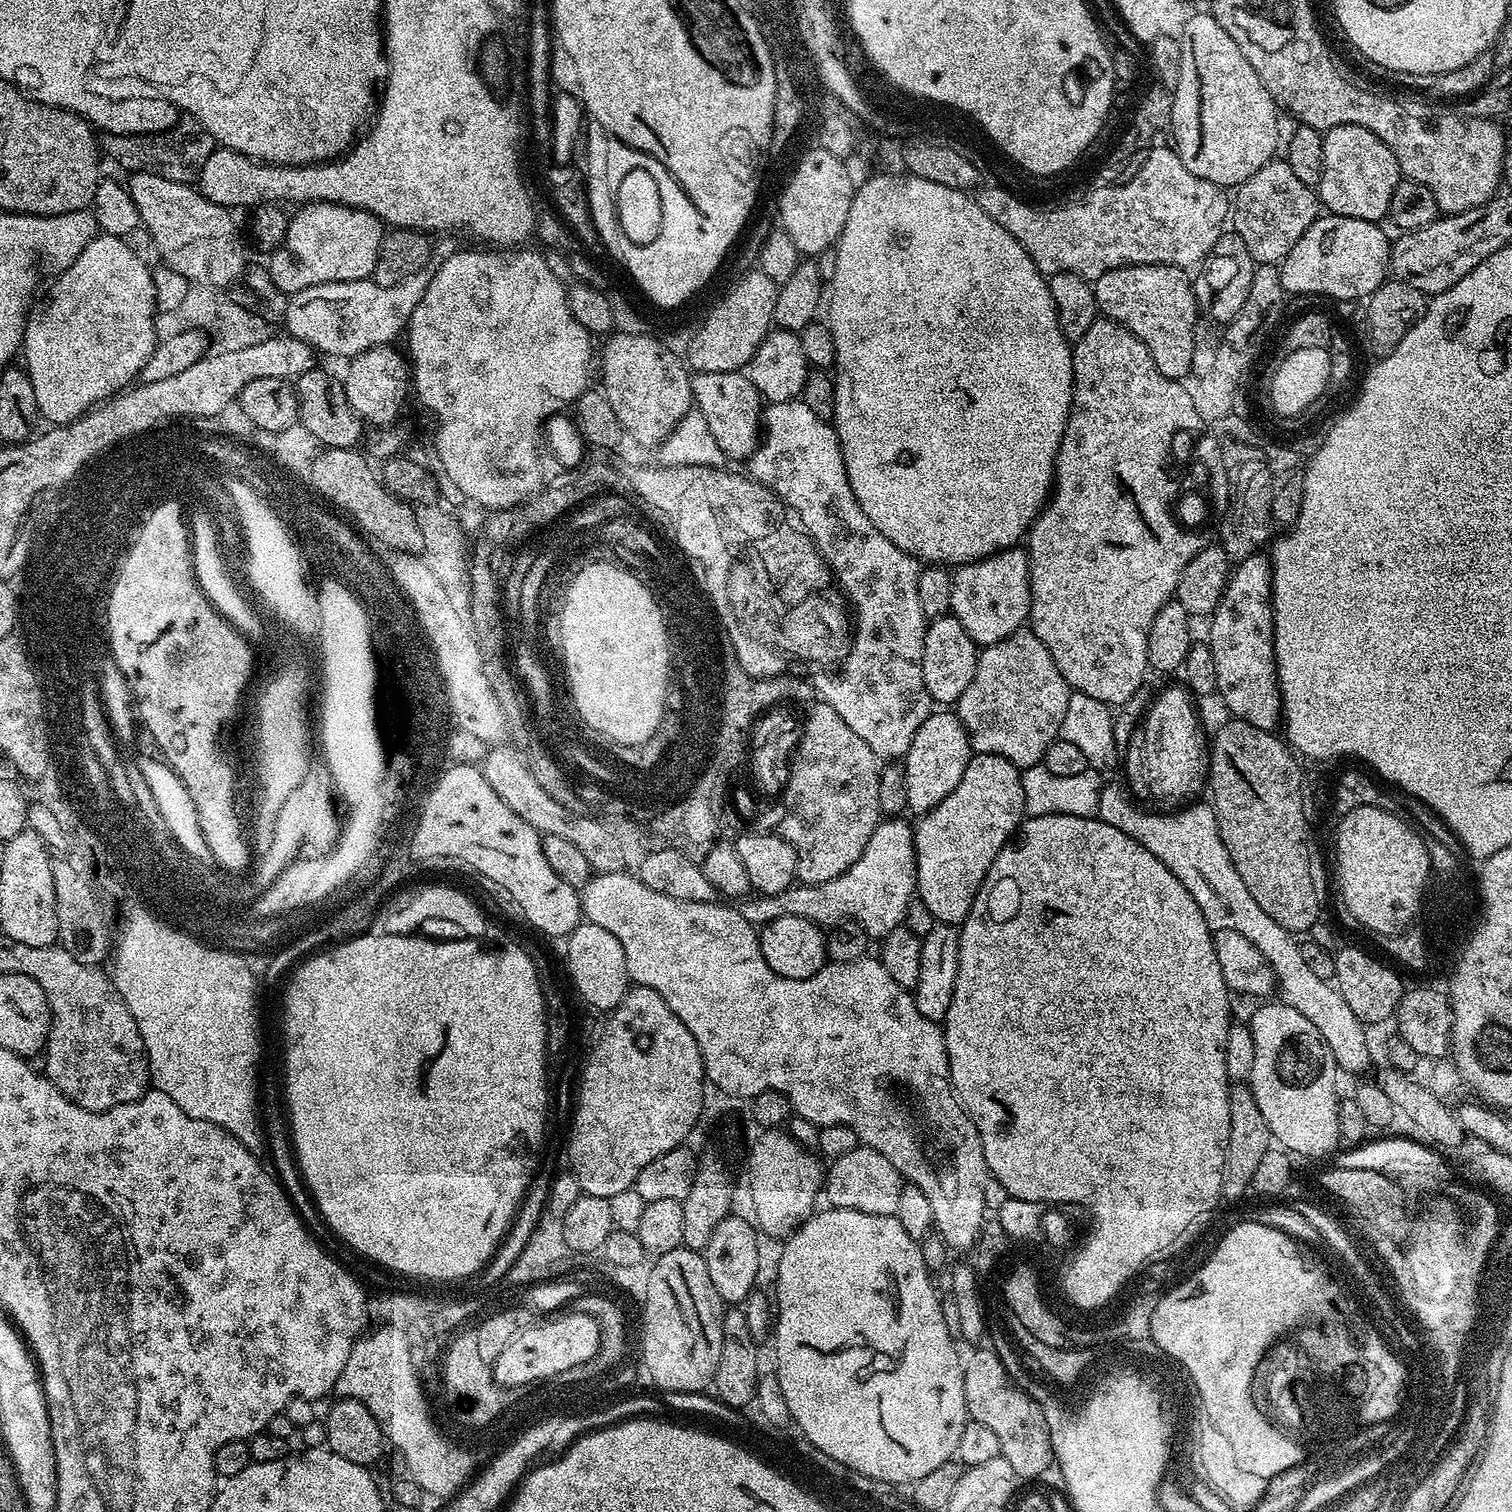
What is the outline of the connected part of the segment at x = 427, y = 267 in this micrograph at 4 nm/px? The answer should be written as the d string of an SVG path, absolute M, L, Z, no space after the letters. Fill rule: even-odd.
M439 237L422 268L402 278L394 286L379 286L375 280L320 283L293 293L287 304L283 325L287 335L300 338L319 353L342 356L344 360L364 353L368 349L389 345L399 333L407 329L408 322L422 296L429 289L434 275L443 262L460 250L457 237Z

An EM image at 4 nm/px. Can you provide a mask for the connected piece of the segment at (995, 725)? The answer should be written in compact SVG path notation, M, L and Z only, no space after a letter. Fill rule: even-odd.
M1021 630L1002 642L987 645L977 655L974 678L956 701L954 711L968 732L973 753L998 754L1023 770L1032 764L1041 763L1047 748L1058 739L1069 695L1068 684L1062 678L1058 666L1054 666L1050 650L1042 646L1040 639L1031 630Z

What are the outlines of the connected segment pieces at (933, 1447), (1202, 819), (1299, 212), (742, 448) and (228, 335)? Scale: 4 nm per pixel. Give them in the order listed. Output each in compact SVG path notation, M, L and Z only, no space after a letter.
M831 1206L825 1207L825 1212L817 1211L811 1215L807 1221L799 1229L787 1237L786 1245L780 1252L780 1261L776 1264L776 1296L774 1292L774 1336L776 1332L776 1363L774 1369L777 1374L778 1383L782 1386L782 1397L786 1400L786 1405L789 1407L789 1414L791 1416L791 1423L797 1424L798 1427L804 1431L803 1439L807 1443L814 1445L818 1450L824 1451L832 1459L844 1464L854 1471L861 1472L861 1474L869 1476L872 1479L879 1480L889 1486L896 1486L896 1484L904 1484L918 1481L930 1474L932 1470L937 1470L938 1466L953 1459L956 1454L956 1447L958 1446L958 1438L962 1438L962 1430L969 1422L968 1407L966 1406L966 1394L964 1393L964 1364L962 1363L962 1356L956 1353L957 1341L950 1334L950 1330L946 1326L946 1318L942 1318L942 1310L940 1309L941 1297L936 1296L936 1288L932 1285L932 1280L928 1277L928 1264L924 1261L924 1252L916 1245L916 1240L910 1233L904 1229L904 1224L900 1218L896 1216L879 1216L878 1214L862 1214L858 1210L842 1210L841 1208L834 1208Z
M1128 792L1120 796L1120 827L1118 830L1122 830L1122 834L1130 834L1134 842L1146 846L1146 850L1150 850L1150 854L1154 854L1154 858L1158 858L1158 862L1165 864L1178 878L1178 882L1182 882L1182 886L1190 890L1190 898L1198 902L1198 910L1202 910L1209 928L1236 930L1258 948L1258 953L1262 954L1262 958L1276 976L1279 999L1289 1004L1294 1010L1298 1010L1298 1014L1304 1015L1318 1029L1318 1034L1322 1034L1326 1046L1330 1046L1330 1054L1334 1054L1337 1069L1344 1070L1344 1067L1351 1062L1352 1056L1357 1056L1360 1060L1366 1059L1368 1056L1368 1036L1364 1033L1367 1032L1366 1025L1356 1017L1354 1010L1350 1010L1350 1006L1346 1006L1346 998L1342 998L1337 988L1329 981L1318 978L1307 968L1306 962L1302 959L1301 941L1293 933L1278 926L1278 922L1274 922L1274 918L1270 918L1270 914L1266 914L1266 910L1262 910L1258 902L1254 902L1250 890L1246 890L1246 882L1242 882L1242 874L1234 870L1234 862L1230 862L1230 854L1226 854L1226 846L1222 846L1216 812L1212 809L1211 803L1189 803L1184 806L1189 806L1189 808L1184 808L1181 812L1168 812L1163 816L1160 812L1143 812L1142 809L1135 808L1132 800L1133 797Z
M1274 158L1235 189L1230 224L1238 238L1246 242L1246 250L1250 250L1256 264L1279 265L1321 212L1320 198L1313 185L1299 180L1294 170L1290 170L1287 159Z
M743 371L697 372L692 376L692 398L695 411L706 418L722 454L729 461L747 461L762 435L762 397L747 375Z
M207 286L189 287L186 299L177 310L170 312L157 311L155 316L155 332L159 341L174 338L186 330L200 329L209 333L221 343L223 349L242 350L245 346L255 346L257 342L266 342L266 338L274 335L273 325L258 313L243 309L236 298L228 297L227 291Z

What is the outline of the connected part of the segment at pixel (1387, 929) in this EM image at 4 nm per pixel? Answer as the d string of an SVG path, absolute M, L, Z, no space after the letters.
M1374 805L1358 806L1341 815L1338 822L1336 876L1340 879L1340 896L1362 927L1392 938L1392 928L1400 928L1403 920L1416 912L1416 895L1429 887L1432 868L1425 837L1419 836L1400 814Z

